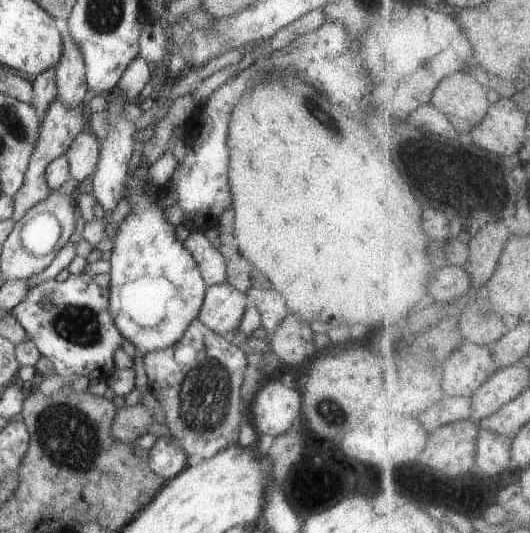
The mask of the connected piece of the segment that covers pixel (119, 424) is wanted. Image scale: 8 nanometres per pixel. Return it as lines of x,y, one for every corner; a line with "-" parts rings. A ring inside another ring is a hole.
141,403
125,406
117,410
112,434
125,443
134,443
140,436
148,433
148,427
155,422
148,408

